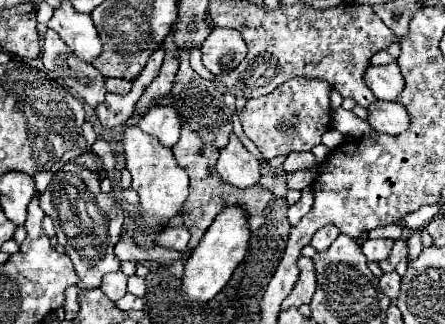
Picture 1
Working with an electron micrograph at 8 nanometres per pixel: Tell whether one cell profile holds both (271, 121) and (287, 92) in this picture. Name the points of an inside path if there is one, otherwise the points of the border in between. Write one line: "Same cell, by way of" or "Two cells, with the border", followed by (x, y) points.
Same cell, by way of (281, 108)

